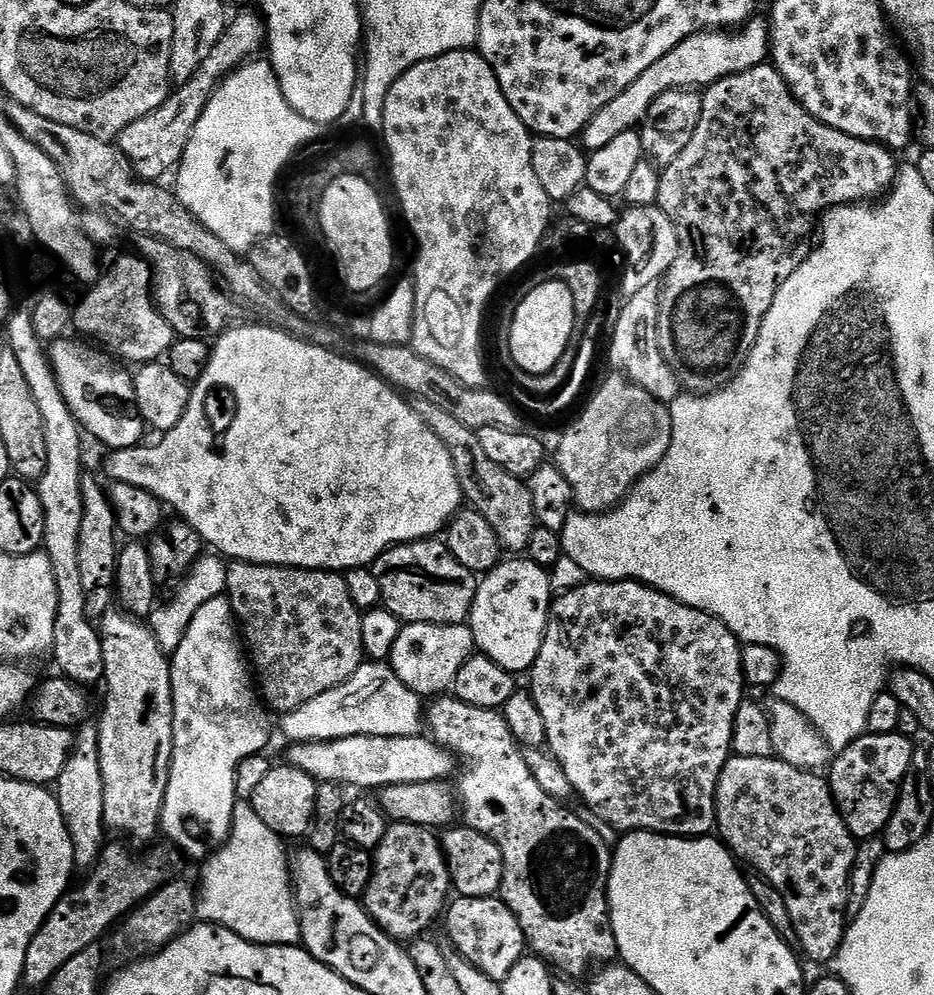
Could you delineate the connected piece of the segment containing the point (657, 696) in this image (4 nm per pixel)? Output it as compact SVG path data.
M597 579L584 583L588 584L580 584L570 589L565 596L555 597L548 622L548 635L544 638L540 657L530 669L530 691L538 710L542 710L542 722L546 722L547 747L562 770L566 770L573 791L606 823L621 828L621 833L659 832L665 836L707 837L711 833L708 831L716 828L718 782L729 756L733 755L734 722L740 705L746 700L742 642L717 616L686 606L649 584L641 584L638 580Z

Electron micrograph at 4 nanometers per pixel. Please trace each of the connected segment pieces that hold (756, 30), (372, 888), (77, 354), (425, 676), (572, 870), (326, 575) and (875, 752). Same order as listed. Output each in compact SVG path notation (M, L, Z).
M753 18L739 30L709 30L696 36L686 38L670 54L658 58L650 70L645 70L642 78L634 82L622 94L607 104L596 117L584 127L582 144L589 153L602 150L609 142L614 142L618 134L633 131L643 125L648 111L654 101L671 88L707 89L709 84L718 82L727 76L750 70L754 66L765 63L770 56L770 24L767 19Z
M396 822L389 827L383 844L375 849L372 881L362 903L372 920L393 940L412 942L445 915L453 892L452 869L441 837L433 829Z
M60 338L51 345L51 366L61 394L81 429L89 437L101 440L108 450L137 447L143 441L140 439L146 431L146 423L136 401L133 373L128 373L129 369L119 359L99 347L80 338L68 339Z
M467 623L404 624L392 647L390 667L411 692L417 692L421 698L436 698L455 685L458 670L474 655L475 648L476 639Z
M440 698L435 701L433 708L429 707L426 712L426 720L432 724L431 739L442 747L448 749L449 752L455 754L463 762L460 776L460 788L458 787L458 800L462 805L462 820L469 828L473 828L475 832L480 832L483 836L489 836L493 842L499 846L500 853L504 856L504 883L502 885L502 899L507 904L509 910L518 918L518 922L524 931L524 939L527 947L531 949L535 955L541 960L547 962L553 969L558 969L563 975L569 977L583 977L583 972L587 970L591 964L595 966L603 965L605 962L612 962L617 959L616 939L614 938L614 930L612 929L612 918L608 911L608 875L612 873L613 849L608 848L608 844L583 820L580 816L575 816L561 801L555 800L550 794L546 794L546 790L542 790L542 786L538 786L538 782L534 778L534 774L530 774L530 766L526 766L526 758L522 751L522 745L514 738L514 734L510 730L510 726L506 722L503 711L494 708L479 708L478 706L470 706L466 702L455 698Z
M236 562L228 570L226 595L239 621L238 627L255 672L258 695L273 713L287 714L298 710L306 702L316 700L318 694L326 694L326 690L342 686L342 682L349 680L365 663L362 612L357 608L347 579L341 573Z
M899 731L859 736L853 744L842 749L830 765L832 796L848 829L861 841L883 833L900 800L900 789L909 779L912 744L904 735L903 731Z

